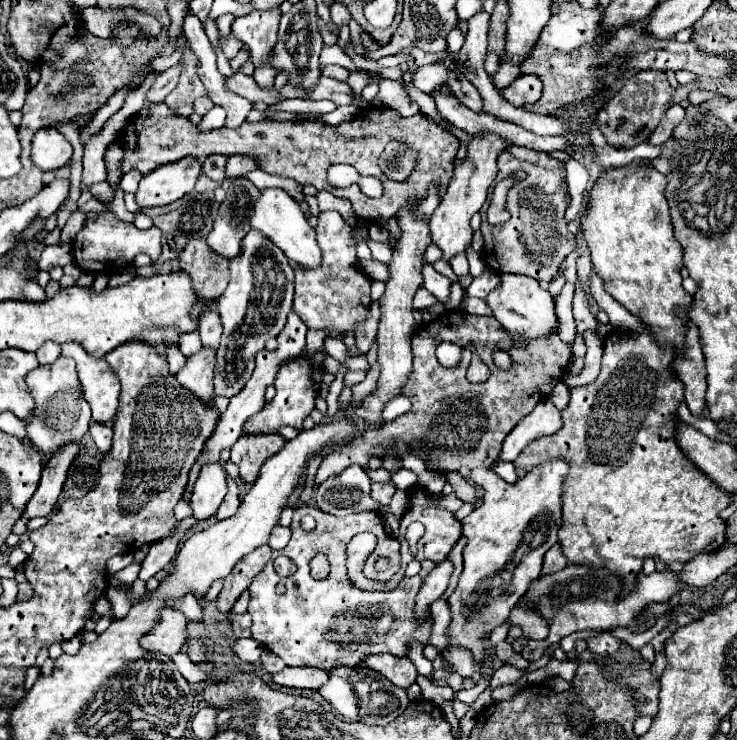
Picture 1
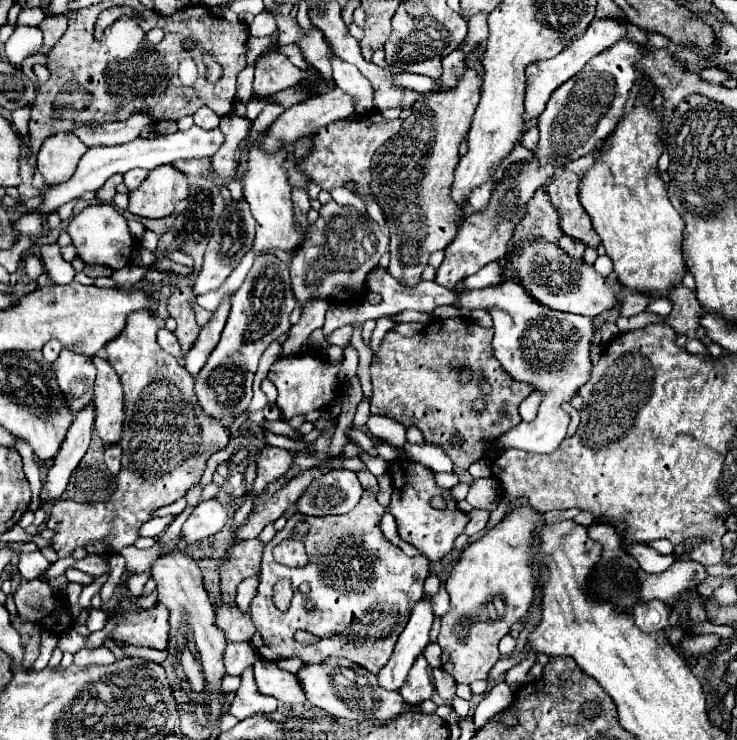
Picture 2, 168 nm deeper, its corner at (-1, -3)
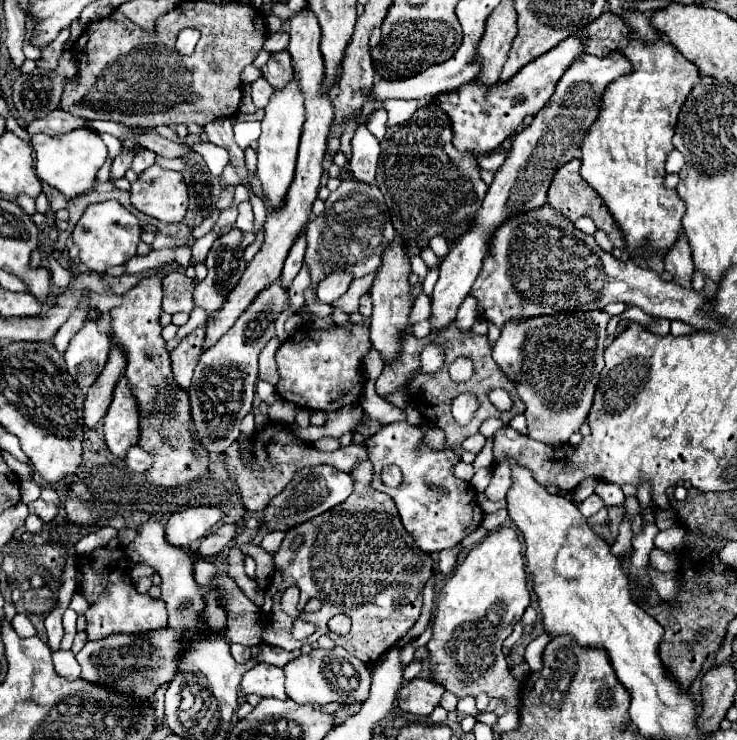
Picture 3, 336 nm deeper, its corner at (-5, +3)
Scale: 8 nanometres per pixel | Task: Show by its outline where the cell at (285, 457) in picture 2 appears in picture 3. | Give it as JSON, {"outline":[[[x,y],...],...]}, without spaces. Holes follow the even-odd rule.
{"outline":[[[323,436],[323,438],[319,438],[317,442],[313,442],[311,446],[313,446],[315,450],[319,450],[319,452],[331,452],[331,450],[337,450],[337,448],[339,448],[339,440],[337,440],[337,438]]]}

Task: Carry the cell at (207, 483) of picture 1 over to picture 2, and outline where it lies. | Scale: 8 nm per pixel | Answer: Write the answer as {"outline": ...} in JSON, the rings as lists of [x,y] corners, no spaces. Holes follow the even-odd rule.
{"outline":[[[215,498],[199,504],[191,516],[187,518],[187,522],[181,528],[181,538],[187,542],[197,542],[203,538],[209,538],[213,534],[217,534],[225,522],[227,522],[229,514],[225,510],[223,504],[219,504]]]}

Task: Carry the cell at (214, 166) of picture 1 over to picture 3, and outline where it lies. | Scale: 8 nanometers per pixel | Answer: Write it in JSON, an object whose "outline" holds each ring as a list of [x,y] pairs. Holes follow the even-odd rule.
{"outline":[[[283,50],[271,54],[267,64],[263,66],[263,76],[269,80],[269,84],[273,84],[273,88],[285,88],[293,78],[289,52]]]}

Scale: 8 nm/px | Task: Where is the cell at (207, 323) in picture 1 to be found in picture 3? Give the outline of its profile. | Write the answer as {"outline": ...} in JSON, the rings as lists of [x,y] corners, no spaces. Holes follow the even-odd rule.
{"outline":[[[171,272],[163,278],[163,312],[191,312],[195,308],[193,290],[197,280],[187,278],[183,272]]]}

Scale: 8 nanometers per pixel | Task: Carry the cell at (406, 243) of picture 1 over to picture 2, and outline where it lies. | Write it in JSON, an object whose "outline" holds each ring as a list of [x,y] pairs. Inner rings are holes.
{"outline":[[[467,56],[463,58],[465,74],[457,82],[455,88],[443,92],[443,94],[429,94],[425,100],[419,100],[413,104],[413,112],[403,120],[401,130],[385,142],[377,154],[373,156],[371,166],[371,192],[375,194],[377,204],[381,206],[387,226],[391,232],[391,262],[389,262],[389,274],[397,280],[405,278],[409,286],[415,286],[421,282],[421,272],[427,266],[427,260],[433,252],[443,250],[457,234],[459,226],[453,222],[455,208],[453,198],[449,198],[449,186],[453,184],[453,170],[459,162],[459,144],[465,140],[465,134],[469,132],[477,102],[479,102],[479,88],[481,88],[481,74],[471,70],[467,66]]]}

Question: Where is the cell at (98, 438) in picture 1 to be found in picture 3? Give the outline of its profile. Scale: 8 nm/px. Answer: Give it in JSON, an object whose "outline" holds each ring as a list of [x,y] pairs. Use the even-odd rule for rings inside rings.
{"outline":[[[131,446],[131,448],[127,450],[125,464],[127,464],[127,468],[129,468],[131,472],[145,472],[151,462],[153,462],[153,458],[151,458],[145,450],[141,450],[141,448],[137,448],[137,446]]]}

